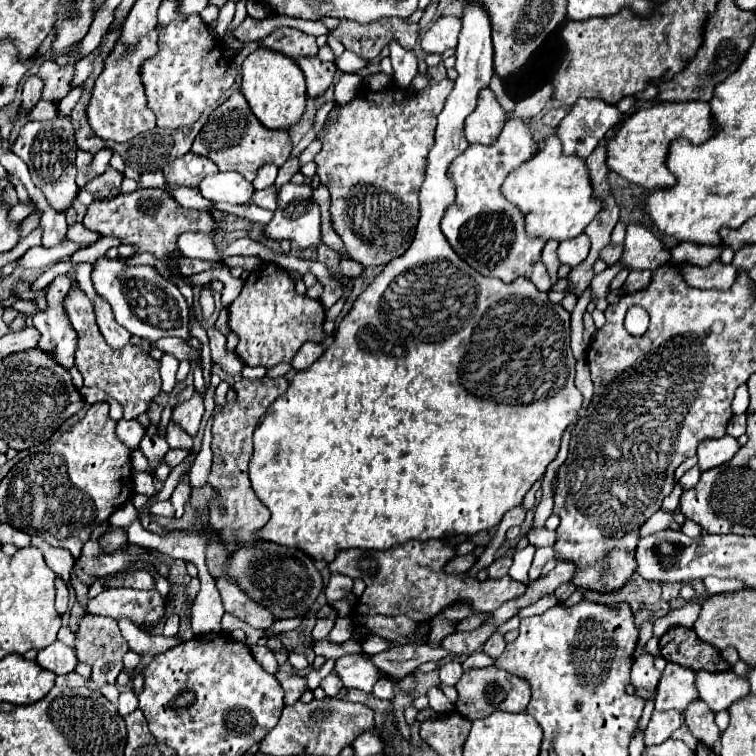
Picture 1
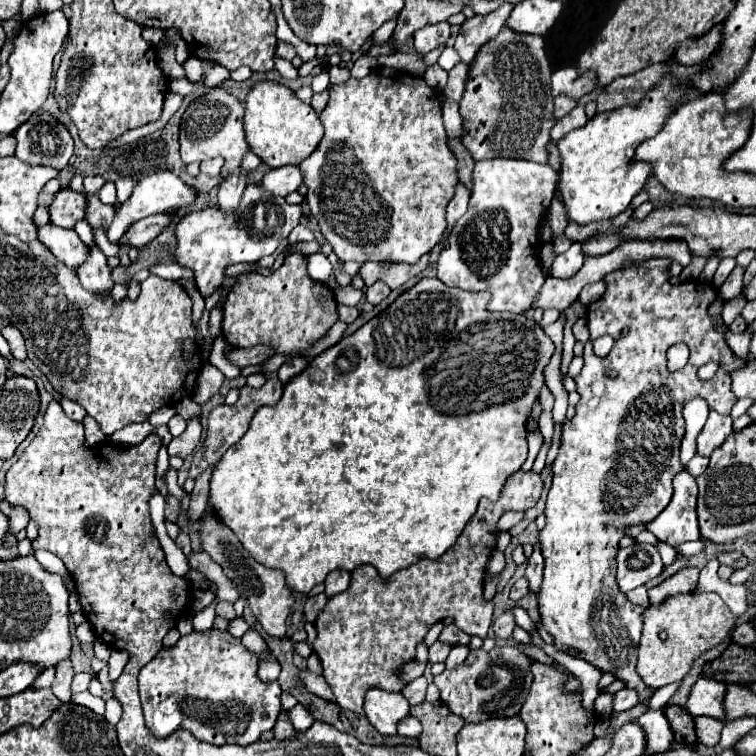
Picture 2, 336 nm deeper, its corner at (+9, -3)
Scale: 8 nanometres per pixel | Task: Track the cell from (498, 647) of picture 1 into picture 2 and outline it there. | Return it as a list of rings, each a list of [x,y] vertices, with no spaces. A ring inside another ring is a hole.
[[[510,611],[502,613],[502,615],[494,621],[494,625],[492,625],[496,639],[508,639],[508,637],[512,637],[514,627],[516,627],[516,623],[514,623],[514,617],[512,617]]]

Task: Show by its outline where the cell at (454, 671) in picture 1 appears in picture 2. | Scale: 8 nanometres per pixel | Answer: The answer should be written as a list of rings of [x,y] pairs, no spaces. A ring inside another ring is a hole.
[[[452,647],[450,655],[448,655],[448,659],[446,659],[446,669],[454,669],[454,667],[462,665],[464,659],[468,657],[468,651],[470,651],[468,647]]]

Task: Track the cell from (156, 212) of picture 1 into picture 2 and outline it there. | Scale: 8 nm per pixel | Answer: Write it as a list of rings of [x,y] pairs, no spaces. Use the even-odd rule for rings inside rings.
[[[72,189],[58,191],[50,205],[50,221],[58,227],[74,229],[82,219],[86,219],[86,197]]]

